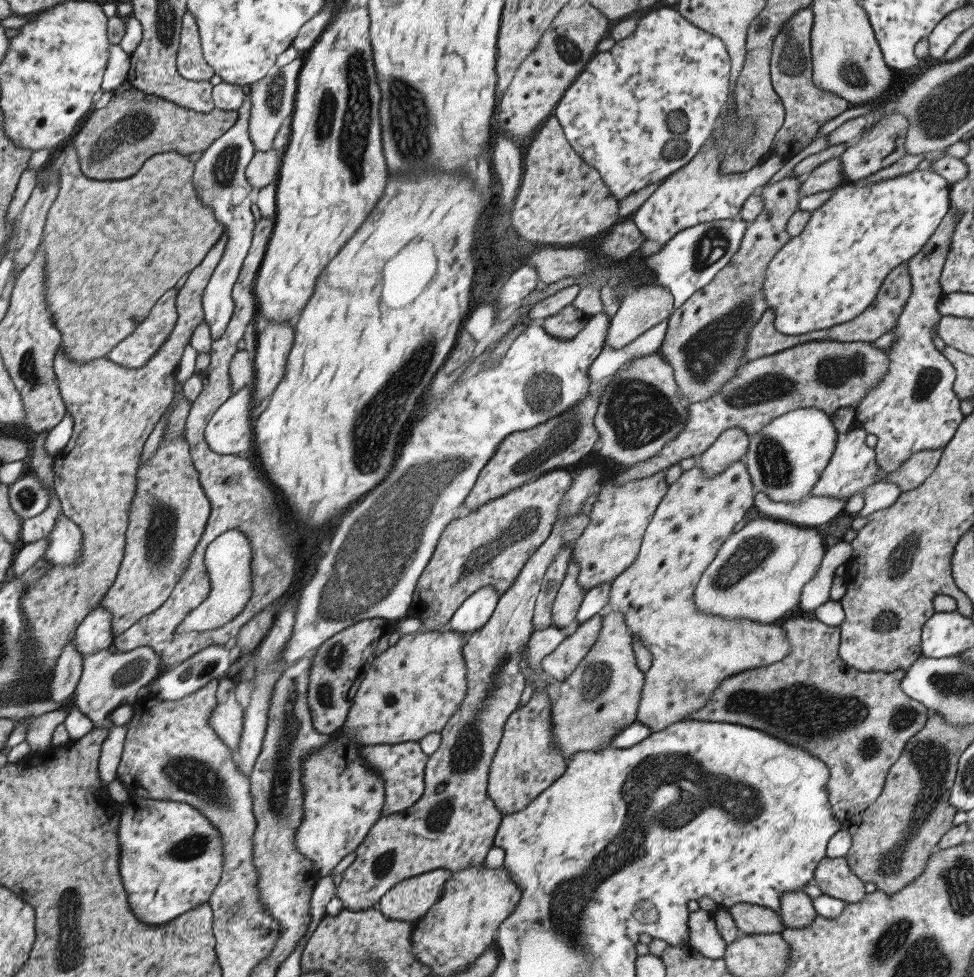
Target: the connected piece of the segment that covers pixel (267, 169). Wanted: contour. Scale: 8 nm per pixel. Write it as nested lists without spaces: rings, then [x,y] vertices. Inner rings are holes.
[[[273,148],[268,152],[256,151],[245,170],[247,181],[257,190],[276,182],[282,158],[282,153]]]

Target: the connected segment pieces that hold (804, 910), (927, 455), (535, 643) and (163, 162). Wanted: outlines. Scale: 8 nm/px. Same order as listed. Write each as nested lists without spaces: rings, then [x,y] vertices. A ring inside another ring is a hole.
[[[803,890],[782,894],[780,907],[785,928],[806,928],[817,916],[812,899]]]
[[[943,449],[921,450],[912,453],[912,456],[900,463],[900,467],[890,471],[890,473],[878,466],[876,483],[892,482],[900,488],[901,492],[914,490],[936,470],[942,453]]]
[[[550,626],[534,630],[528,644],[528,666],[540,670],[542,658],[546,658],[568,636],[570,629]]]
[[[69,145],[61,152],[61,156],[55,162],[55,166],[60,171],[60,178],[58,178],[60,179],[60,184],[58,184],[60,188],[54,204],[48,210],[42,242],[39,245],[42,252],[46,253],[44,271],[46,271],[47,304],[49,312],[53,315],[55,326],[59,328],[59,332],[62,334],[63,342],[61,346],[64,348],[64,353],[77,364],[86,364],[90,360],[107,356],[112,348],[124,341],[148,317],[151,309],[155,306],[156,300],[166,290],[170,290],[180,276],[193,271],[204,260],[207,252],[220,240],[222,233],[224,233],[224,225],[216,219],[216,213],[212,211],[212,207],[204,205],[200,201],[200,197],[196,193],[196,187],[194,187],[194,179],[192,179],[192,176],[194,176],[194,162],[190,160],[188,155],[177,153],[176,151],[156,153],[148,157],[148,160],[144,161],[140,170],[130,178],[124,180],[94,180],[88,178],[81,171],[78,152],[76,152],[74,146]],[[158,224],[160,224],[160,252],[168,252],[168,254],[158,254]],[[88,276],[98,280],[98,284],[102,284],[108,294],[116,294],[116,296],[114,298],[102,298],[102,300],[106,300],[106,304],[96,304],[100,300],[100,296],[86,296],[86,278]]]

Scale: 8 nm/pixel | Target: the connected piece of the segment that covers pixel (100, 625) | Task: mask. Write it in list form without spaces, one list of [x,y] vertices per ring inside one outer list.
[[[98,603],[90,615],[78,625],[74,645],[82,656],[108,649],[115,639],[112,633],[112,613]]]

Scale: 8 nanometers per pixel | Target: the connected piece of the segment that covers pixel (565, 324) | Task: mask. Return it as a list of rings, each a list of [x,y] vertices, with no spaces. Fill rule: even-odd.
[[[569,305],[555,316],[543,319],[543,328],[552,338],[568,341],[573,340],[590,319],[590,315]]]

